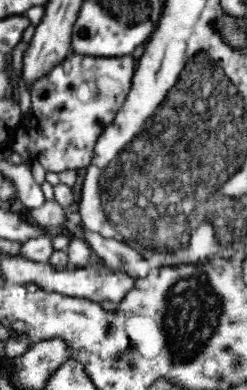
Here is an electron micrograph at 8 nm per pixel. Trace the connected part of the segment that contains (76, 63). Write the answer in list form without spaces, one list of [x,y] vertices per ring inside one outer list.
[[[69,55],[55,66],[47,77],[41,77],[33,82],[30,94],[32,105],[24,127],[30,139],[30,159],[40,163],[46,171],[61,173],[67,170],[77,170],[87,167],[93,157],[94,145],[98,143],[103,131],[115,120],[116,113],[122,109],[135,74],[132,55],[127,57],[90,57],[89,55]]]

